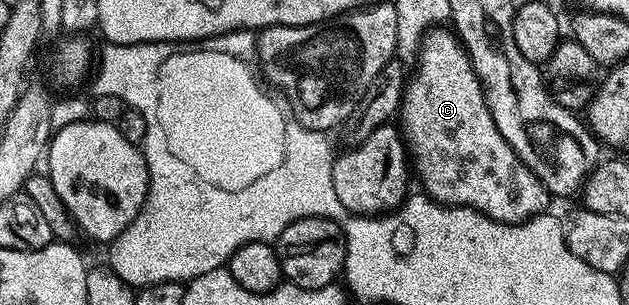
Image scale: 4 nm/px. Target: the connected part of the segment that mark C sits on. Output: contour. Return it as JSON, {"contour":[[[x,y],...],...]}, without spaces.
{"contour":[[[429,29],[425,32],[424,38],[420,42],[420,48],[416,52],[417,72],[413,75],[413,80],[406,82],[403,87],[403,94],[400,97],[399,119],[401,117],[401,125],[399,124],[399,135],[403,140],[403,147],[407,152],[408,162],[411,164],[412,174],[421,182],[420,190],[424,192],[434,203],[439,203],[447,207],[470,207],[479,213],[483,213],[488,219],[494,219],[500,223],[526,223],[528,219],[532,219],[535,215],[540,215],[546,210],[545,207],[551,202],[551,196],[545,190],[545,186],[539,181],[539,177],[535,177],[535,173],[531,173],[531,169],[527,169],[527,165],[523,165],[523,161],[513,152],[511,145],[507,145],[507,141],[503,137],[503,133],[499,133],[499,129],[495,125],[495,121],[489,112],[489,106],[485,103],[485,90],[481,87],[476,75],[473,74],[473,62],[469,59],[469,55],[461,46],[456,34],[452,30],[437,31],[441,29]]]}

